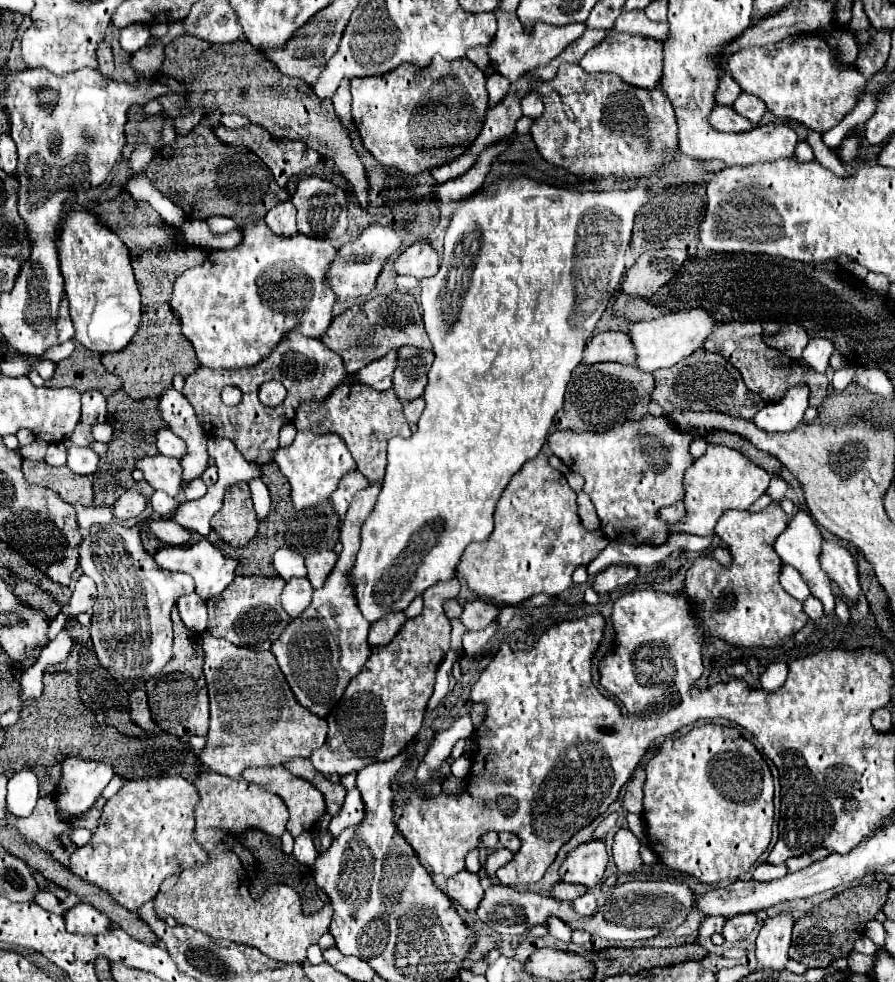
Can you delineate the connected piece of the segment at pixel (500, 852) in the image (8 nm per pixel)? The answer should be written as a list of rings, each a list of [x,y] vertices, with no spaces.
[[[497,848],[497,850],[493,850],[489,856],[487,856],[487,860],[485,860],[485,872],[487,872],[487,876],[495,876],[495,872],[503,866],[503,864],[507,864],[509,860],[513,858],[513,854],[507,850],[507,848]]]

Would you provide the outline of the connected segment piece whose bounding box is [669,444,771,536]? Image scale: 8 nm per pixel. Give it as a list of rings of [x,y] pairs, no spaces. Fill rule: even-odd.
[[[709,444],[707,452],[697,458],[685,472],[685,520],[683,524],[669,524],[669,532],[687,532],[697,536],[711,536],[719,516],[733,508],[733,510],[747,510],[769,486],[771,474],[761,466],[753,464],[741,452]]]

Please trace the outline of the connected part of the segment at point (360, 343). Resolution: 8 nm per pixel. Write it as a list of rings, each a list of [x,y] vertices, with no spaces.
[[[391,292],[389,296],[375,296],[363,304],[347,308],[337,318],[333,318],[331,326],[321,336],[321,342],[343,358],[349,374],[355,374],[369,362],[383,358],[389,350],[397,350],[405,344],[431,350],[431,342],[423,326],[419,304],[411,294],[403,292]]]

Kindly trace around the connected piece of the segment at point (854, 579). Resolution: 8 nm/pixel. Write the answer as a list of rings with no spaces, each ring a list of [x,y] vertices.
[[[825,540],[821,546],[821,568],[827,572],[829,580],[841,588],[843,596],[847,596],[851,602],[857,602],[861,592],[857,564],[845,546]]]

